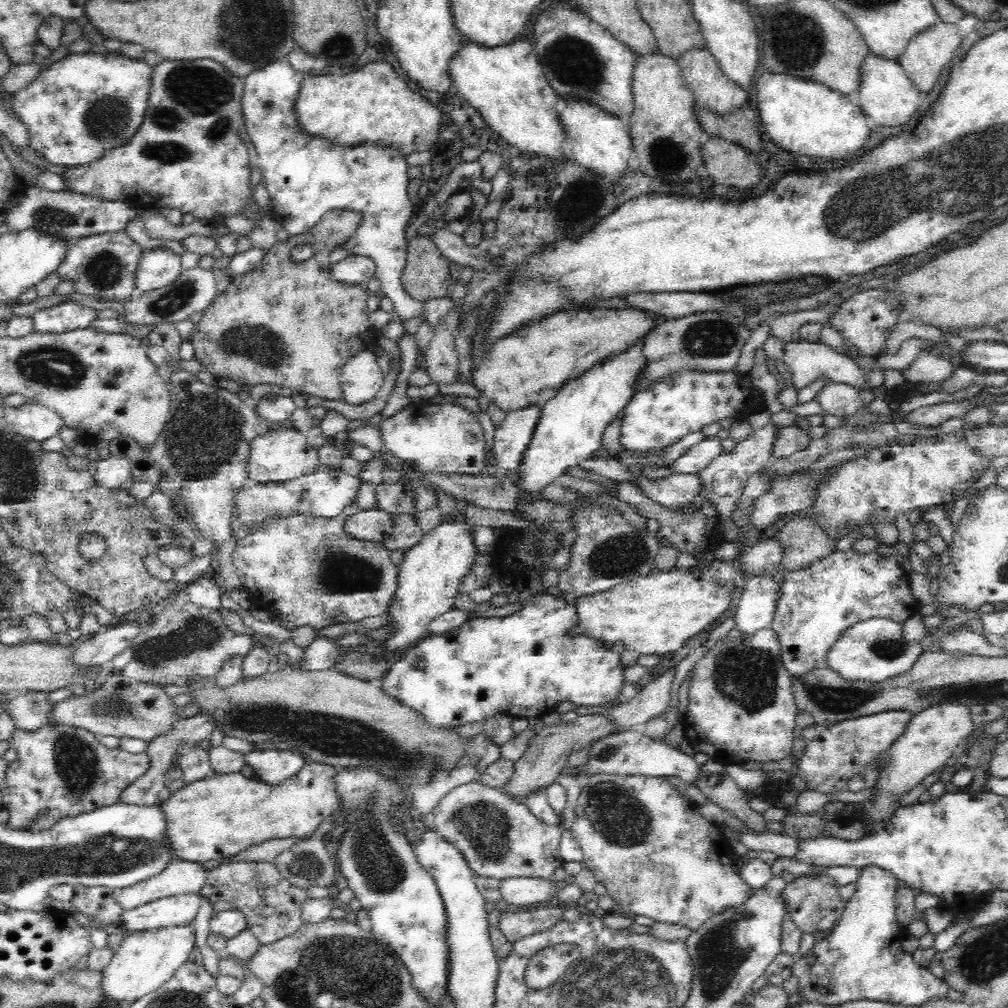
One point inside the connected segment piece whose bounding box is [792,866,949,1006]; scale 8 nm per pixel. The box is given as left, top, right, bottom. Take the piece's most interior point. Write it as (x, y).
(862, 957)

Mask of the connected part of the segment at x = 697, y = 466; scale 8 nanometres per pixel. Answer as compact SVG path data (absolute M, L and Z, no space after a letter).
M706 437L702 442L688 448L684 456L676 460L671 468L676 473L698 474L722 453L720 440L717 437Z

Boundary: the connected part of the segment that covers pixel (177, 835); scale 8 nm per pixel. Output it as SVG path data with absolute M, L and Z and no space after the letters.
M307 762L300 772L289 776L279 783L267 783L258 776L244 776L242 772L219 773L214 769L203 779L189 782L171 793L171 796L160 803L168 819L171 846L180 861L204 863L206 861L224 859L244 852L252 846L260 846L268 840L286 838L310 838L321 822L332 816L342 804L342 797L336 787L335 766L324 763Z

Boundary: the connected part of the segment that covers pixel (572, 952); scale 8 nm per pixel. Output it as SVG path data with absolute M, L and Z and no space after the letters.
M561 943L547 946L528 961L525 982L534 990L548 988L568 970L571 962L580 956L577 945Z

